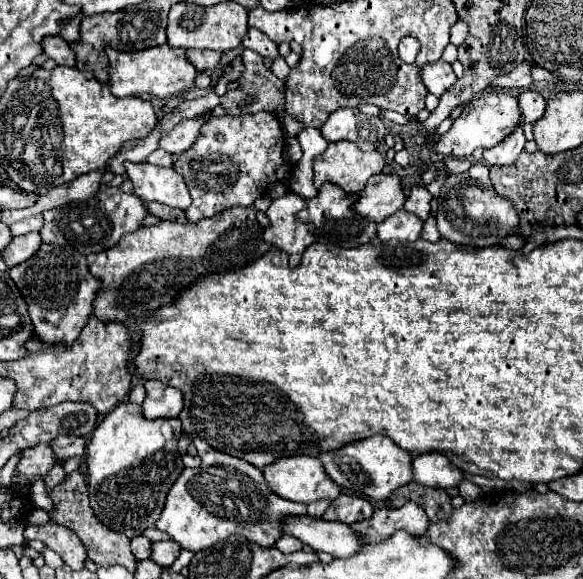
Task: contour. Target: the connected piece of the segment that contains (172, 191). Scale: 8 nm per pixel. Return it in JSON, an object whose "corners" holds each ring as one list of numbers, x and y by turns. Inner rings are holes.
{"corners":[[125,162,125,168,133,182,133,192,145,202,161,202,181,210,191,206,187,184,183,182,183,176,173,168,151,166,149,162]]}

